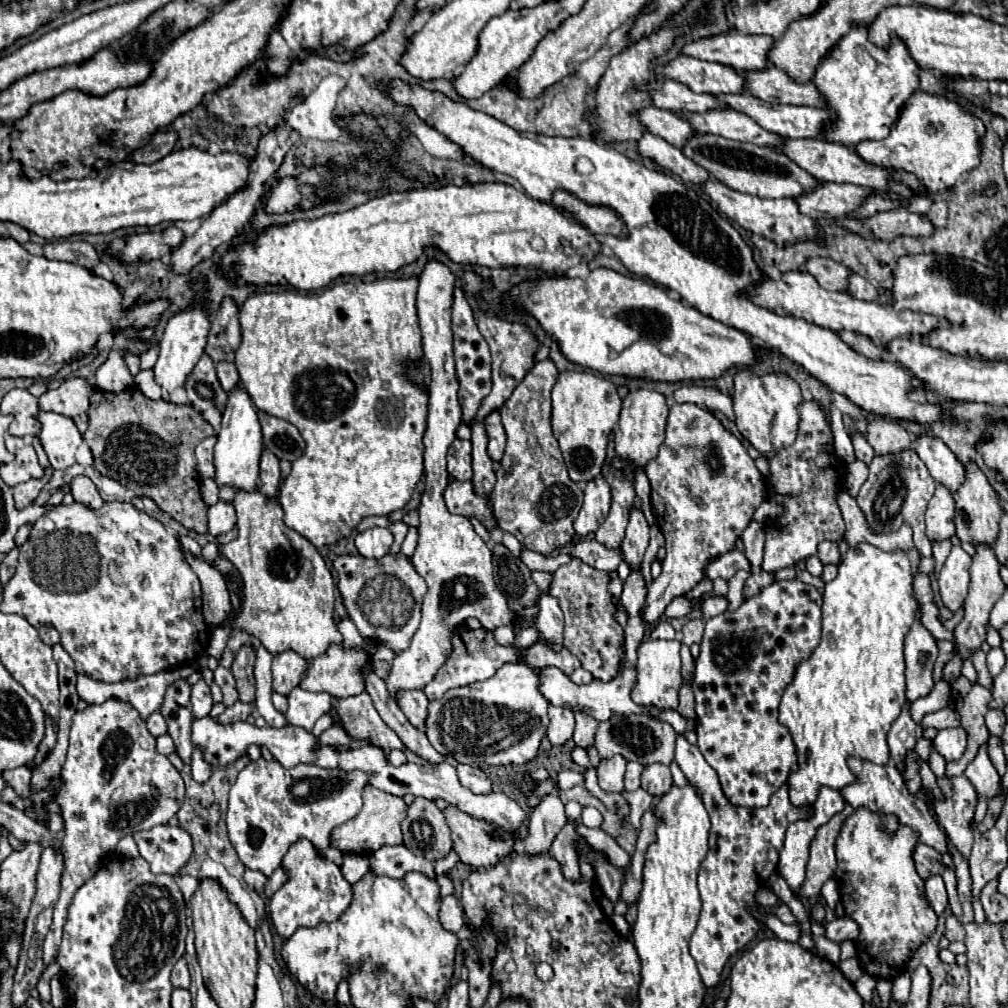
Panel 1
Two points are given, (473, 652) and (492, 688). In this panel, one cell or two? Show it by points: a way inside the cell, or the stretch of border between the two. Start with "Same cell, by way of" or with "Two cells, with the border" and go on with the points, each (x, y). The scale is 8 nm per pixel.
Two cells, with the border (430, 702), (441, 699), (451, 689), (467, 687), (467, 685), (490, 679), (505, 663), (517, 662), (519, 660), (518, 648)

